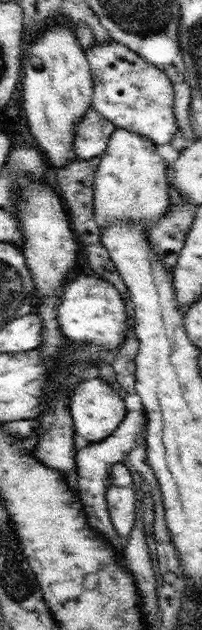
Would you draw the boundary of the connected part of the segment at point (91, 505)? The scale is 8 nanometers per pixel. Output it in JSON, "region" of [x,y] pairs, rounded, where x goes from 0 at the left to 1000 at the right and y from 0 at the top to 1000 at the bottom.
{"region":[[[634,651],[604,673],[564,684],[554,692],[376,714],[371,744],[386,752],[386,763],[376,763],[376,779],[386,783],[376,784],[396,787],[396,797],[416,800],[416,810],[436,816],[446,835],[475,838],[495,848],[525,849],[584,878],[604,878],[614,868],[594,865],[604,856],[594,856],[589,846],[564,840],[530,805],[525,784],[535,768],[545,768],[540,756],[554,741],[574,735],[614,732],[614,725],[639,722],[683,706],[683,690],[693,690],[693,678],[703,678],[708,671],[718,671],[718,659],[708,656]]]}

